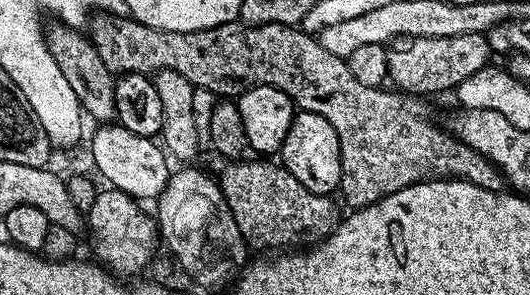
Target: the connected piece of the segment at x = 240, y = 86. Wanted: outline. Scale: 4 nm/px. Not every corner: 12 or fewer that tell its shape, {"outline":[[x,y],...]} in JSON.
{"outline":[[287,23],[190,33],[91,24],[113,75],[282,89],[338,133],[339,194],[369,207],[429,179],[503,173],[424,112],[358,81]]}

